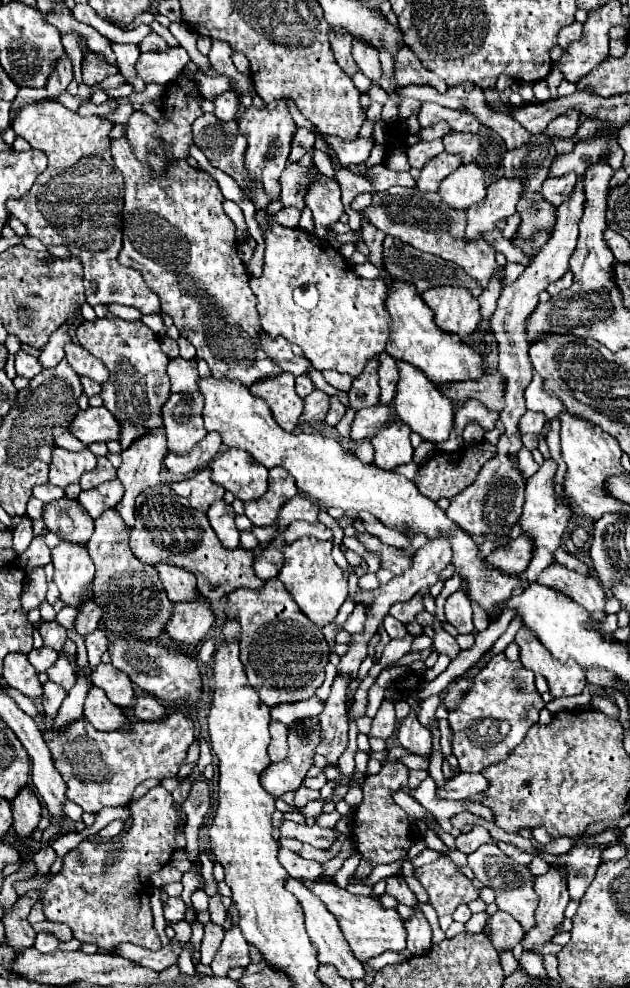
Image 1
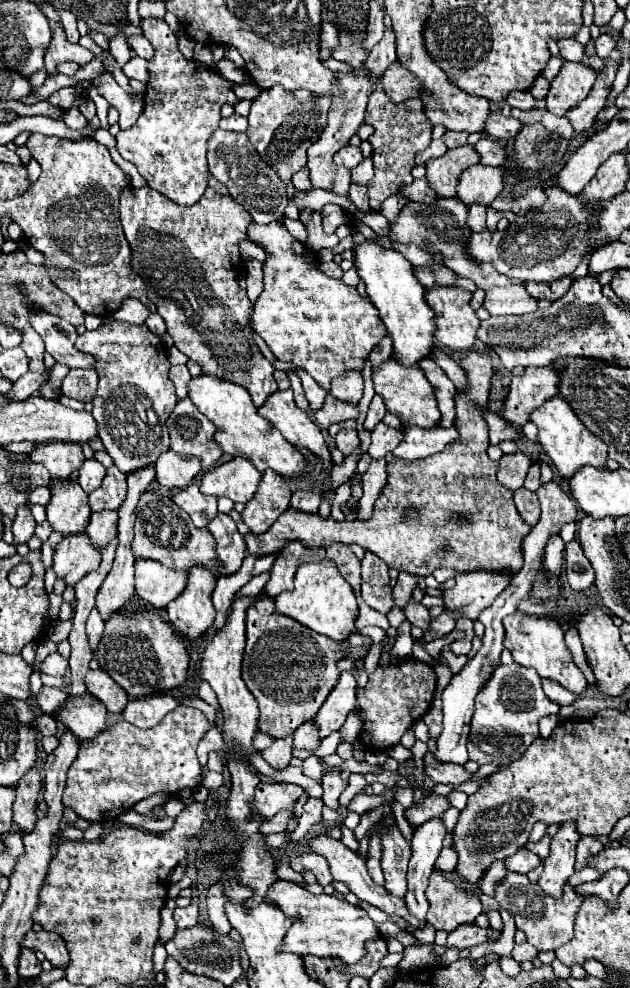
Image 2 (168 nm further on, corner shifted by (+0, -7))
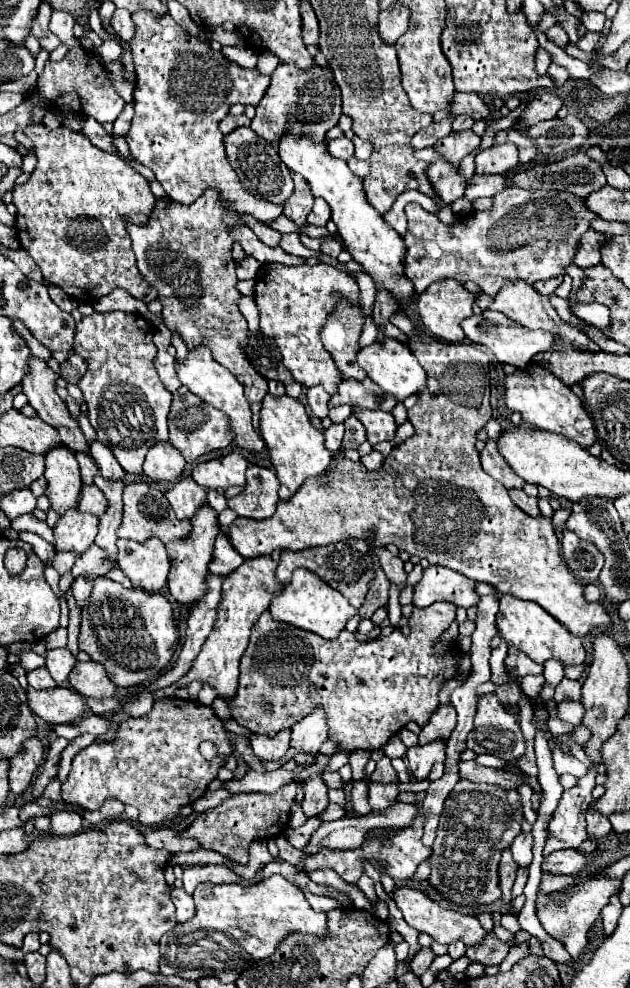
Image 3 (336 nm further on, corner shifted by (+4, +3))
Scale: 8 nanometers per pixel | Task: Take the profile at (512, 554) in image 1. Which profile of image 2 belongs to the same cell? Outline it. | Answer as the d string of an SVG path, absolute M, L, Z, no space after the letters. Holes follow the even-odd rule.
M472 571L454 575L454 587L442 589L444 607L458 611L464 617L476 621L478 615L492 605L492 601L510 585L510 573L490 573L490 571Z

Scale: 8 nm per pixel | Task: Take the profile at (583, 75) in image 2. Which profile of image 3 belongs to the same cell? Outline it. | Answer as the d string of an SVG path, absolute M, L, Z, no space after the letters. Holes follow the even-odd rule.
M542 93L540 97L534 97L530 101L530 105L526 107L522 119L528 123L528 125L534 125L542 119L550 119L554 117L560 109L564 107L564 99L556 93Z

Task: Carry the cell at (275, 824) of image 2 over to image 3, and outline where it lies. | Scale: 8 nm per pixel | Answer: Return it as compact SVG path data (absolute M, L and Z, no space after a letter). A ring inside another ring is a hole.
M154 829L154 831L146 831L146 841L150 843L150 847L168 849L172 853L202 849L200 841L190 837L180 837L180 833L182 831L176 831L176 829Z

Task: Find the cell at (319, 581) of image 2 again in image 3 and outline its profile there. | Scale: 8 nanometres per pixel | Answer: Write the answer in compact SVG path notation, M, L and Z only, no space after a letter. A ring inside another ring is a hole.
M296 569L292 581L270 603L270 613L278 621L286 621L286 623L292 623L294 627L302 627L326 639L334 639L346 627L348 619L358 615L358 609L354 609L340 591L334 591L332 587L328 587L310 569Z

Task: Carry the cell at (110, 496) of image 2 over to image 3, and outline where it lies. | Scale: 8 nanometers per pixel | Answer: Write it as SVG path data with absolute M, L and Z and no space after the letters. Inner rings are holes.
M100 441L90 443L90 455L96 459L98 469L100 469L100 473L102 473L104 479L122 481L126 477L126 471L122 471L122 467L116 461L116 457L112 455L112 451L106 445L102 445Z

